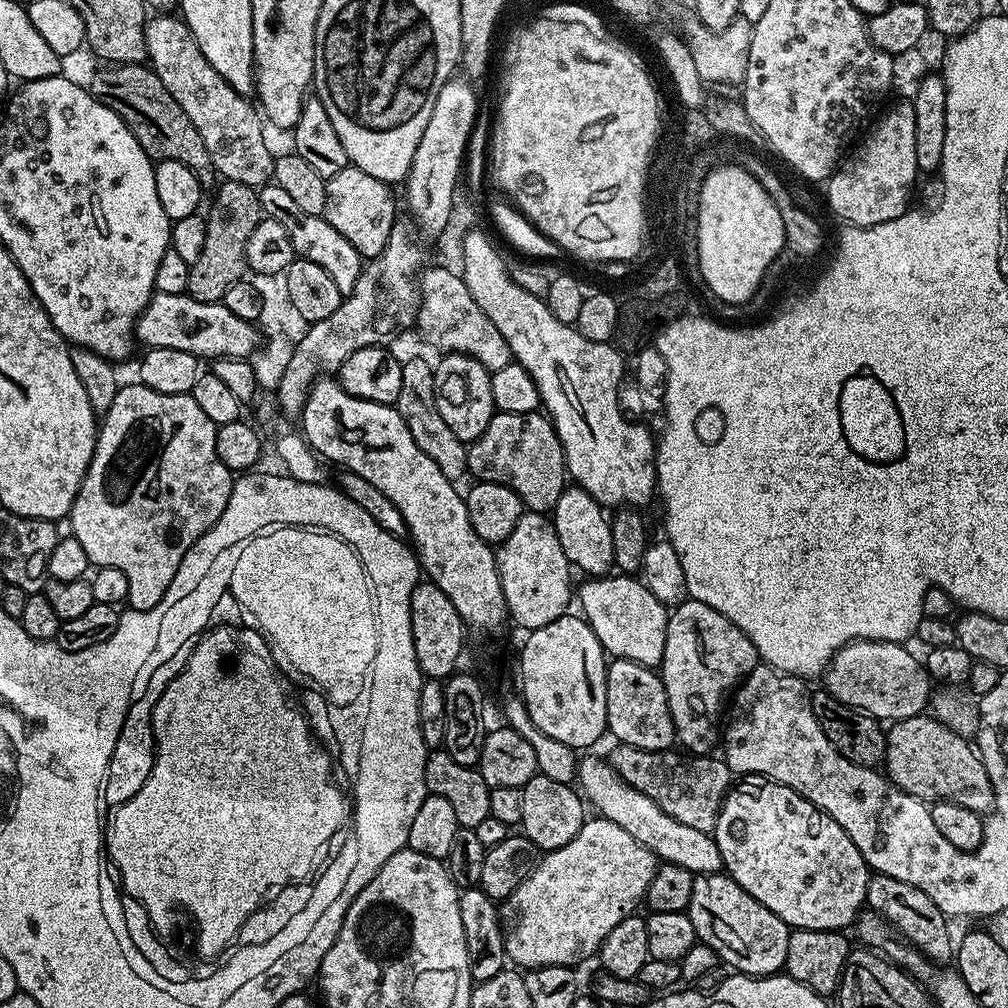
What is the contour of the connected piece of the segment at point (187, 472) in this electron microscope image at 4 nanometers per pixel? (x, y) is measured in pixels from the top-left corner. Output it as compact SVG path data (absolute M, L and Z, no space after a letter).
M139 382L121 386L110 410L99 421L96 452L72 503L70 534L82 542L82 550L96 568L113 568L126 574L130 585L128 608L150 610L162 602L186 550L222 518L222 510L230 502L234 473L222 466L216 453L217 427L191 394L158 394L158 390Z

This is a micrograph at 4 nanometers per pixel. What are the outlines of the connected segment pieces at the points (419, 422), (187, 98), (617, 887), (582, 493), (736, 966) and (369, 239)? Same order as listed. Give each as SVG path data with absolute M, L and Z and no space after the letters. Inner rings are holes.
M405 359L403 361L402 390L398 393L398 398L394 406L398 410L398 414L402 414L406 426L410 426L410 434L414 434L414 442L418 442L422 454L426 454L426 458L434 458L438 470L442 470L442 474L446 474L448 480L460 482L463 476L467 477L469 475L468 449L465 441L460 440L458 434L454 434L454 430L450 430L450 426L446 426L442 414L438 414L438 406L434 398L434 368L431 363L427 364L424 360Z
M156 14L154 15L156 17L149 17L145 21L144 37L152 71L170 92L170 96L178 102L178 106L182 107L183 113L193 123L194 128L198 130L210 154L213 169L225 181L236 181L253 188L263 187L272 180L275 157L268 148L262 128L264 122L259 111L247 97L237 94L234 88L210 66L210 62L206 61L205 55L199 50L183 19L168 15L172 14Z
M603 818L585 819L582 830L570 842L566 842L566 846L562 846L553 852L543 853L539 857L538 863L532 870L531 876L527 876L522 882L522 886L518 886L518 890L514 890L499 905L500 925L504 931L504 945L506 946L506 954L509 961L513 965L519 966L521 969L529 968L545 968L546 966L576 966L579 960L584 960L587 956L595 957L600 950L600 943L606 938L606 934L610 934L610 930L614 930L614 926L618 926L618 922L622 922L622 918L633 915L637 911L636 907L641 907L646 890L650 886L650 878L654 878L658 861L655 854L646 846L642 846L634 838L630 838L630 834L626 834L626 830L622 830L622 826L618 826L614 822Z
M575 486L565 487L564 493L553 506L550 519L558 534L558 542L562 542L562 550L566 554L569 565L573 569L581 568L588 578L606 576L614 568L614 538L609 517L604 516L605 509L586 490Z
M700 874L696 876L694 890L690 893L690 906L687 910L690 922L694 922L696 939L699 943L710 946L721 961L729 964L729 969L746 976L775 976L784 968L790 929L778 914L766 910L762 902L758 902L738 882L734 882L727 874Z
M351 166L338 170L338 174L327 177L326 206L323 218L358 250L362 258L371 258L386 250L386 242L390 240L390 230L396 224L396 200L392 197L393 189L386 182L366 174L366 170L358 170Z

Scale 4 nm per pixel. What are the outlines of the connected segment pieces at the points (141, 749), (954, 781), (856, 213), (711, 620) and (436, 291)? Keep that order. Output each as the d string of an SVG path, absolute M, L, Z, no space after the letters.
M163 659L151 672L143 687L142 695L135 697L130 710L127 711L126 721L122 724L122 731L118 736L118 742L114 746L114 754L108 763L108 773L102 786L102 800L105 805L110 804L117 808L132 798L142 788L146 778L150 776L156 757L156 738L153 734L153 706L164 692L166 686L181 672L183 661Z
M931 714L895 721L886 735L888 745L883 767L888 779L906 794L925 802L949 800L981 814L993 811L996 791L992 789L990 774L986 774L979 751L965 737L942 726Z
M905 98L901 104L894 105L858 144L841 159L836 171L826 181L828 208L853 229L867 230L870 226L896 220L909 211L908 199L918 177L911 99Z
M684 598L684 601L675 609L671 609L668 617L668 625L666 626L666 650L662 650L662 662L658 669L658 675L664 689L666 690L666 702L670 706L670 714L674 722L674 730L676 731L676 739L682 745L685 744L687 751L692 754L708 754L713 751L712 747L717 747L718 741L722 736L722 724L719 724L720 715L725 715L726 705L729 703L730 697L735 689L743 684L744 679L753 672L761 663L759 654L754 650L754 642L750 642L750 638L746 638L746 634L742 634L742 630L738 630L738 626L734 626L734 622L730 622L730 618L722 618L722 614L718 614L718 610L714 610L710 606L706 606L702 602L691 598Z
M443 266L423 269L418 280L420 290L420 309L417 311L415 327L441 353L457 352L463 356L474 358L489 372L502 370L513 363L510 346L506 346L506 338L498 331L498 326L478 310L478 302L470 294L463 277L451 275Z

